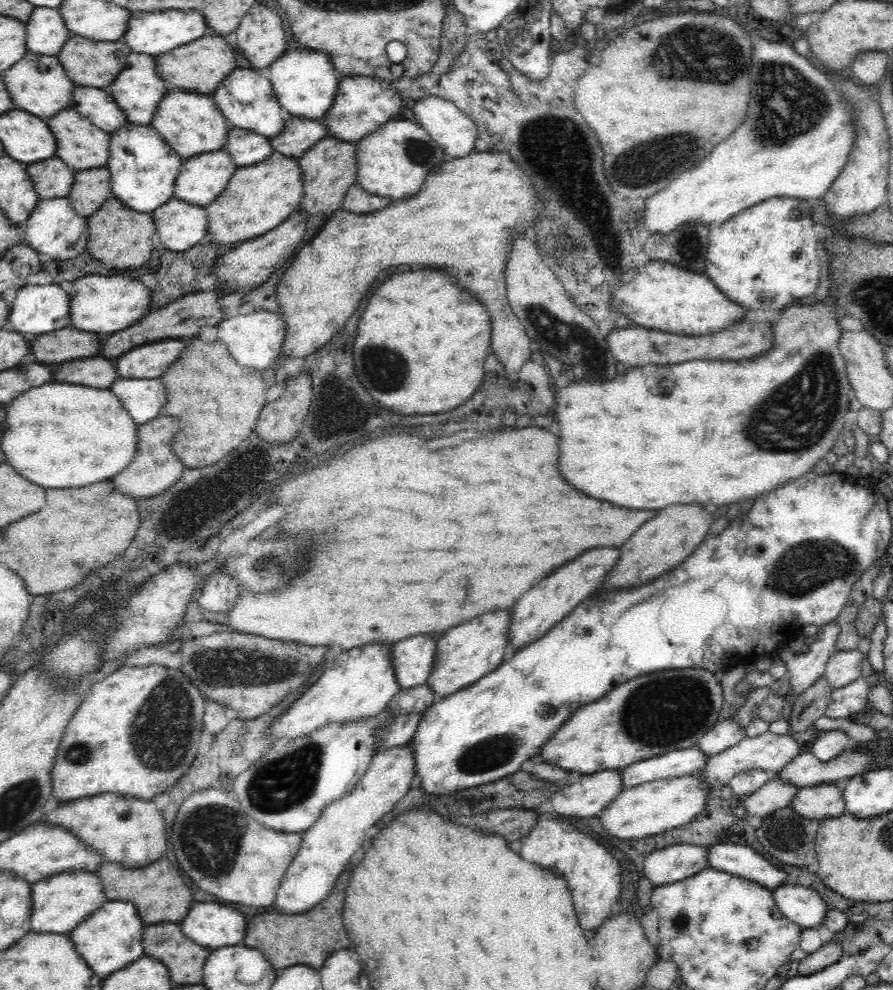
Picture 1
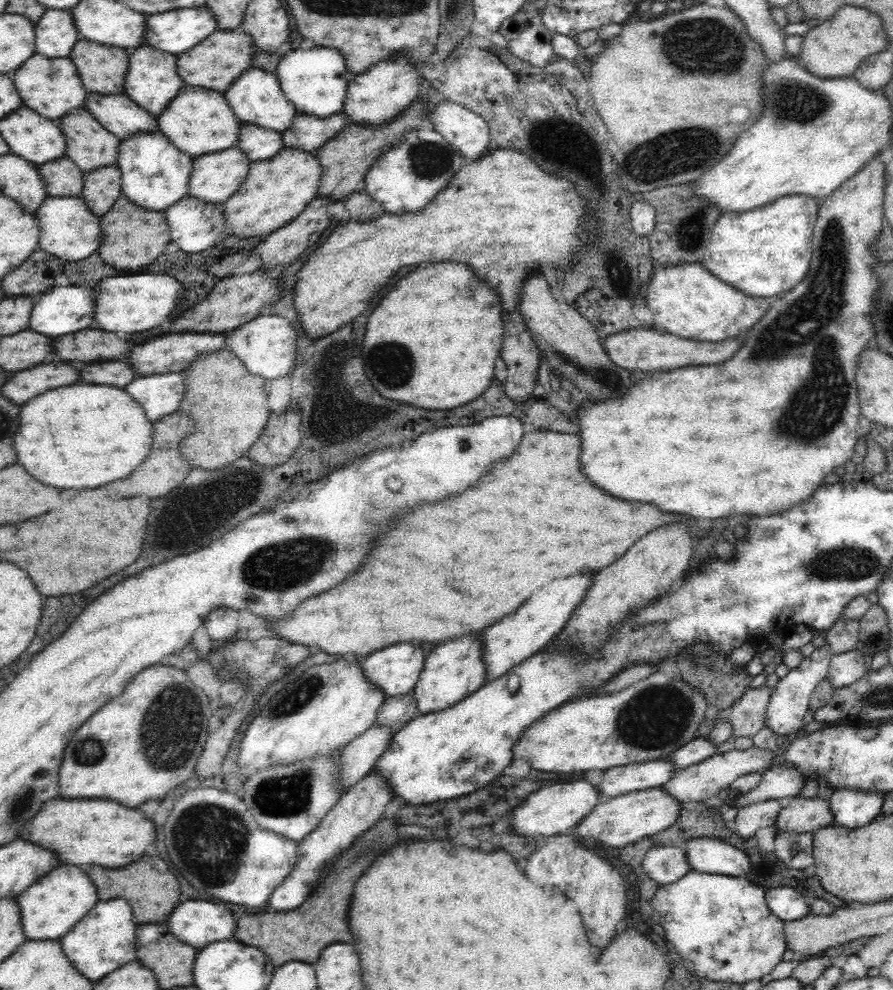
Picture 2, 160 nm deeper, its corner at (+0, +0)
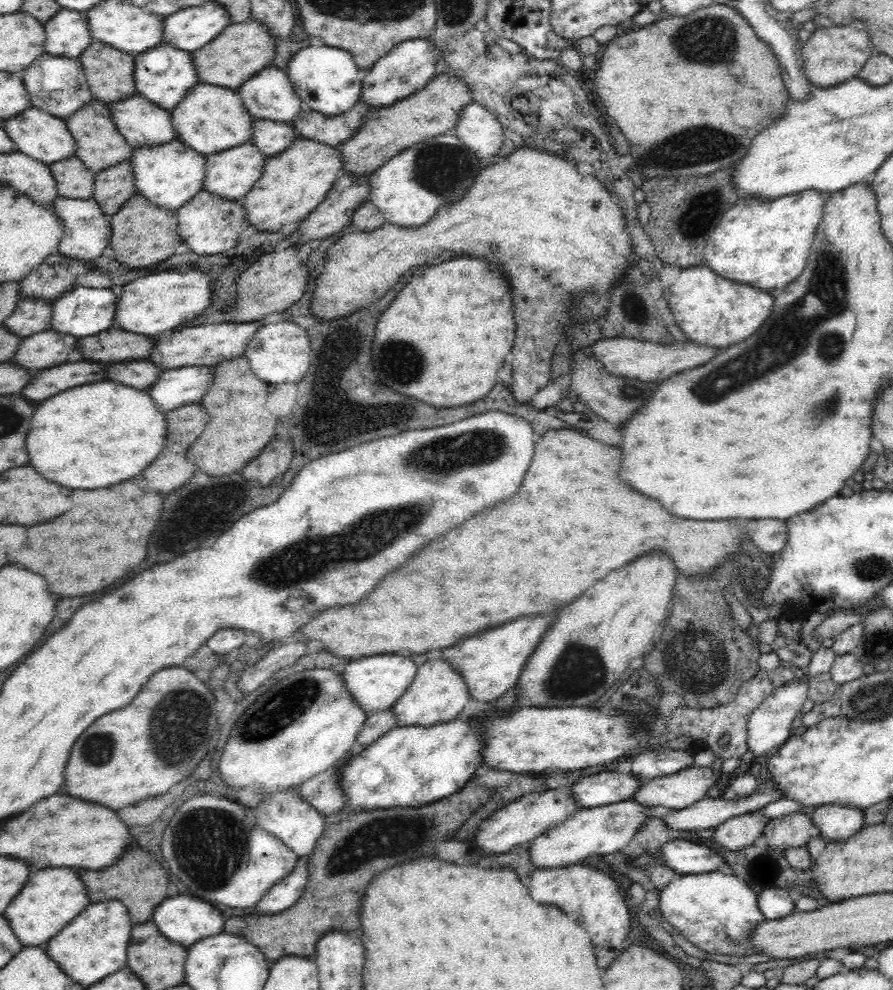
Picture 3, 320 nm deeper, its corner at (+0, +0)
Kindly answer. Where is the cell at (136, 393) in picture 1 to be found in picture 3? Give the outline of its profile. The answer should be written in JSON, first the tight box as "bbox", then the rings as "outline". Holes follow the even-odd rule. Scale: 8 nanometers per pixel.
{"bbox":[149,365,217,413],"outline":[[[217,365],[165,369],[158,382],[149,388],[150,399],[164,413],[188,403],[199,403],[210,388],[216,371]]]}

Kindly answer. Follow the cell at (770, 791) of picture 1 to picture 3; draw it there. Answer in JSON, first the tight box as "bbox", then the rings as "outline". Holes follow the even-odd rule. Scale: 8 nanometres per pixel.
{"bbox":[712,811,768,852],"outline":[[[758,811],[733,816],[726,822],[716,825],[712,841],[724,850],[732,852],[742,850],[762,835],[762,830],[768,821],[768,818]]]}

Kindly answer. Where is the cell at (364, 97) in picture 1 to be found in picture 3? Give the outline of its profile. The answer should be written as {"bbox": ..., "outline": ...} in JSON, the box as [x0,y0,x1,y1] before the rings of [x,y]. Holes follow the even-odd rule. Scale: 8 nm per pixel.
{"bbox":[361,36,440,107],"outline":[[[420,36],[396,45],[392,52],[388,52],[384,58],[374,63],[371,69],[364,72],[361,102],[374,107],[390,106],[424,88],[437,75],[438,58],[435,60],[433,54],[438,49],[440,48],[428,38]]]}

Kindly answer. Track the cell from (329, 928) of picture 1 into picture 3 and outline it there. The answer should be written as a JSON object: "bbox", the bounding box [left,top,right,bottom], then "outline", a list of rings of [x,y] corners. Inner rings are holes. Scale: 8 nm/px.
{"bbox":[240,774,497,961],"outline":[[[472,774],[464,786],[456,790],[450,796],[440,798],[436,802],[428,803],[428,806],[420,808],[386,808],[386,810],[371,810],[352,813],[352,811],[338,811],[333,815],[324,815],[324,834],[320,835],[316,842],[315,849],[306,857],[306,870],[308,871],[308,883],[304,888],[304,893],[297,899],[296,904],[291,908],[272,914],[270,916],[254,916],[242,918],[246,928],[240,930],[243,938],[248,943],[256,946],[270,961],[276,961],[283,956],[298,956],[313,958],[316,951],[316,944],[322,934],[330,928],[336,930],[354,931],[360,929],[364,897],[368,886],[372,880],[386,869],[404,863],[418,860],[418,858],[436,856],[436,844],[442,841],[454,840],[456,830],[458,830],[480,807],[486,804],[491,796],[495,794],[497,788],[483,787],[480,785],[479,777]]]}

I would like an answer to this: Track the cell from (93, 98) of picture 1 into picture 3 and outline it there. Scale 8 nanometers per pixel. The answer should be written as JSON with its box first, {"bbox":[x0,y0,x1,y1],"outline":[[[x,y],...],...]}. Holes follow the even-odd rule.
{"bbox":[109,94,179,149],"outline":[[[136,94],[109,106],[115,128],[132,149],[160,146],[179,140],[171,113]]]}

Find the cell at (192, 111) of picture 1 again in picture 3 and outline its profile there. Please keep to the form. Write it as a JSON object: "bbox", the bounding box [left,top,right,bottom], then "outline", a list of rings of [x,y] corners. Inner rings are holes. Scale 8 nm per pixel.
{"bbox":[170,82,254,157],"outline":[[[200,82],[170,113],[179,140],[206,157],[246,144],[252,138],[254,119],[244,106],[241,94],[234,88]]]}

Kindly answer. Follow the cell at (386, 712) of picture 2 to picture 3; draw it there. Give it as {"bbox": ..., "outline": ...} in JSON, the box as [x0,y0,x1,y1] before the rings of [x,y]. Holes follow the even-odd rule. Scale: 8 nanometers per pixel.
{"bbox":[348,708,396,754],"outline":[[[390,708],[379,713],[368,713],[348,753],[358,754],[361,751],[360,748],[366,748],[369,744],[376,742],[376,739],[394,728],[394,724],[396,724],[396,717],[392,717]]]}

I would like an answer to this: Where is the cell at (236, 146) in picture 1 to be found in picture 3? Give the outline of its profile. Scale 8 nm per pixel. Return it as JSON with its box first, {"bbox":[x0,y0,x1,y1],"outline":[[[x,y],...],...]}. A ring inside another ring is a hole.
{"bbox":[250,119,298,158],"outline":[[[255,119],[250,142],[254,143],[268,158],[284,152],[298,138],[290,122]]]}

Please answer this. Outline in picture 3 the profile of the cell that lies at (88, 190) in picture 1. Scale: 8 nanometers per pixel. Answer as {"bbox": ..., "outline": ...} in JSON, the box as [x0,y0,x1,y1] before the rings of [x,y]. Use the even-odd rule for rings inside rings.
{"bbox":[93,161,137,217],"outline":[[[122,161],[97,173],[94,188],[93,200],[99,202],[104,214],[113,217],[137,195],[131,162]]]}

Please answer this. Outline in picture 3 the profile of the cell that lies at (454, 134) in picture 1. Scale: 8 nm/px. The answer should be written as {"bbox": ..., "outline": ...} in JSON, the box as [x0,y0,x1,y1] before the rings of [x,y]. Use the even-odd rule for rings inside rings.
{"bbox":[455,101,503,158],"outline":[[[472,101],[459,116],[455,134],[478,158],[496,156],[503,147],[503,126],[486,106]]]}

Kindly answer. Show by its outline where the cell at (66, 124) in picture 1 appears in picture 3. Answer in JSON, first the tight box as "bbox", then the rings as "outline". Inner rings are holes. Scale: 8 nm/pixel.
{"bbox":[68,100,133,173],"outline":[[[92,100],[86,106],[83,106],[72,116],[68,118],[68,128],[72,130],[76,144],[78,144],[77,156],[94,173],[99,173],[116,163],[128,161],[133,153],[133,149],[127,144],[122,134],[115,128],[112,113],[109,106],[104,106],[100,100]]]}

